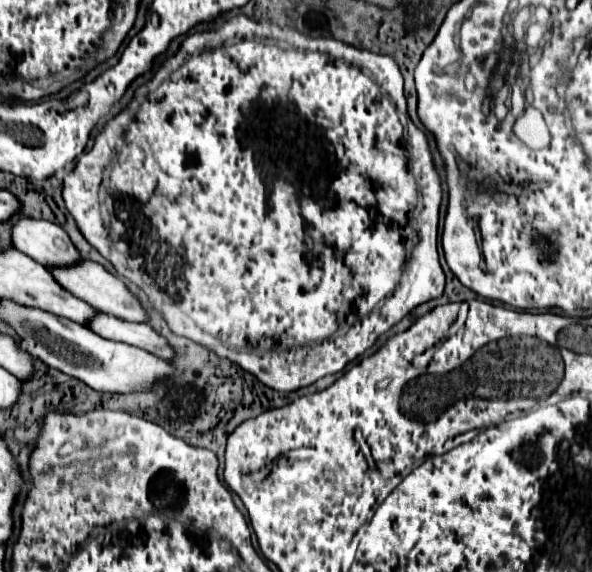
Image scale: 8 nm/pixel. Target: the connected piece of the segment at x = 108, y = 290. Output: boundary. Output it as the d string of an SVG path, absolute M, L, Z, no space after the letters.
M80 261L76 267L62 267L62 269L50 269L50 271L64 289L68 289L72 295L76 295L78 299L92 305L96 311L104 311L108 315L116 315L116 317L120 317L124 321L132 321L132 323L148 321L148 313L140 305L138 297L130 293L130 289L122 283L122 279L108 273L102 265L98 265L94 261Z

